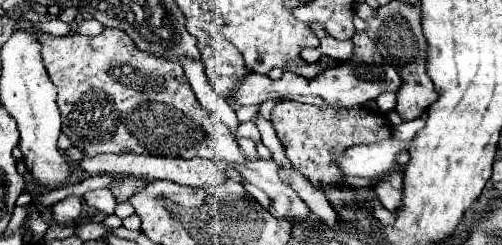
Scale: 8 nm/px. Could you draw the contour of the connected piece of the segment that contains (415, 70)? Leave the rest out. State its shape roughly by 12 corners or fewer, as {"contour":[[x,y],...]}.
{"contour":[[422,58],[406,64],[396,112],[404,122],[420,118],[436,100]]}

